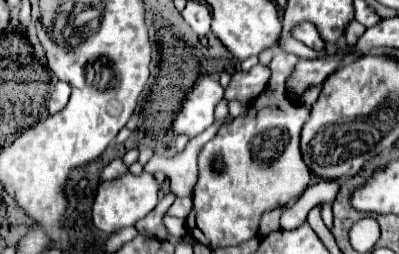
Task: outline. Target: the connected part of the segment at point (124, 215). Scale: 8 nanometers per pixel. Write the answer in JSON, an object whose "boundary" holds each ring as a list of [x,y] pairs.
{"boundary":[[[126,171],[112,181],[100,181],[96,199],[92,205],[92,221],[100,231],[108,235],[120,227],[136,225],[136,221],[146,217],[156,207],[158,191],[160,191],[160,183],[152,173],[146,173],[146,171],[142,171],[140,175],[132,175],[130,171]]]}

